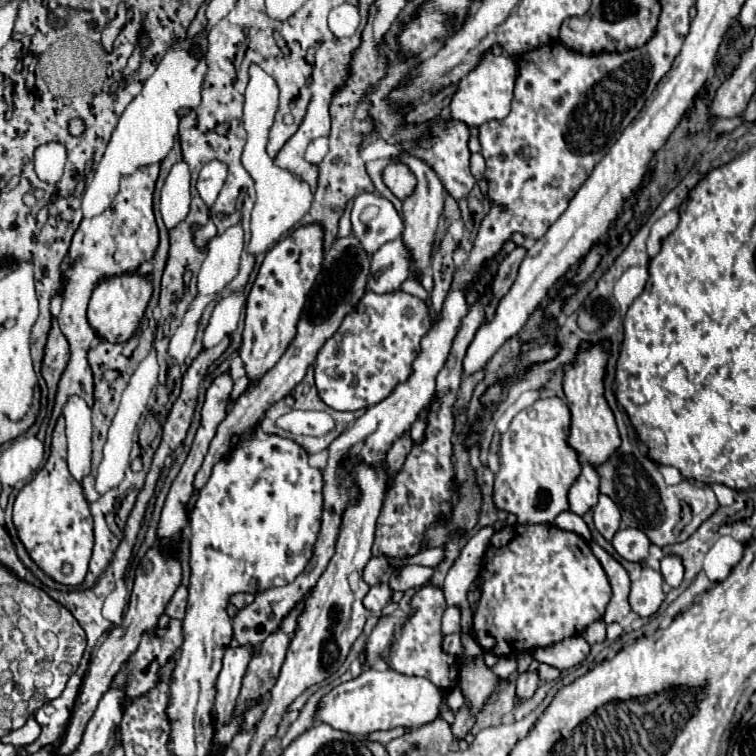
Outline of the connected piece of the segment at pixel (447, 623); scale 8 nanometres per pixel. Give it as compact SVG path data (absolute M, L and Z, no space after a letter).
M447 607L445 615L443 615L443 625L441 625L441 633L443 635L451 635L459 631L459 609L455 607Z

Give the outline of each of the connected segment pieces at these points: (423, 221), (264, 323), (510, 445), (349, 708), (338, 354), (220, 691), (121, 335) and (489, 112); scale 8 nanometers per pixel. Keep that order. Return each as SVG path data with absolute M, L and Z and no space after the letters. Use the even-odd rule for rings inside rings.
M401 151L399 155L395 155L397 163L405 163L405 167L409 167L409 171L413 171L415 179L417 179L417 187L413 189L413 195L409 195L409 199L403 201L403 219L405 219L405 231L403 231L403 241L411 251L411 269L413 275L419 277L421 269L427 267L431 263L431 245L433 245L433 235L437 231L441 213L443 213L443 187L441 187L441 179L437 179L437 173L433 171L433 167L429 167L429 163L425 163L421 157L413 155L411 151Z
M303 225L267 251L259 275L247 297L245 309L247 317L239 355L243 359L249 383L257 383L257 379L261 379L261 375L265 375L265 371L269 371L269 367L277 363L277 359L291 343L305 297L321 271L321 259L323 231L319 225Z
M543 397L543 399L537 399L531 407L519 411L513 417L507 433L501 435L501 451L499 451L501 469L495 475L493 499L499 509L517 515L517 523L547 523L547 525L551 525L561 511L569 509L567 491L581 473L577 453L567 445L569 419L571 419L569 407L565 401L561 401L559 397Z
M367 669L357 679L337 685L323 697L315 723L323 721L333 729L361 737L381 729L423 727L425 723L433 723L433 719L441 717L443 707L445 693L441 693L429 679L407 677L393 669Z
M401 289L385 295L365 293L315 359L315 385L321 401L337 411L357 411L385 399L397 383L409 379L421 339L431 325L427 303L415 295Z
M237 647L237 649L227 649L223 655L223 667L217 677L217 695L215 695L215 715L217 715L217 725L227 723L229 715L233 711L235 699L241 689L241 679L245 673L245 667L249 665L249 659L253 655L253 647Z
M121 273L121 275L105 277L99 281L99 285L91 295L89 309L87 309L89 323L103 339L111 343L125 343L141 323L151 295L153 295L153 283L149 283L145 275Z
M487 53L485 61L479 63L475 71L459 81L459 91L453 95L449 105L453 119L463 121L467 127L479 127L479 123L491 119L505 119L509 115L509 105L513 99L515 79L517 79L517 63L509 55L493 55Z

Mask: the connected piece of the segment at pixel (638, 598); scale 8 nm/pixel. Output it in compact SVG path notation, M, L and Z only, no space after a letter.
M645 565L639 581L631 583L631 595L629 595L631 611L637 613L639 617L655 615L665 599L661 585L663 585L661 573L653 571L649 565Z

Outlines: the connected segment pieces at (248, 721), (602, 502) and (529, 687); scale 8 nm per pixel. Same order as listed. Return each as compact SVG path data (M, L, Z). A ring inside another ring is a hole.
M263 701L263 703L259 703L257 707L249 709L249 711L243 715L245 723L243 723L243 727L241 727L241 729L253 729L253 727L257 725L257 721L261 719L261 715L263 715L263 709L265 709L265 701Z
M599 495L599 503L593 509L593 521L597 531L611 541L613 535L619 531L619 523L621 523L621 515L617 505L607 497L607 495Z
M521 673L517 679L517 699L531 699L535 689L539 687L537 673Z

